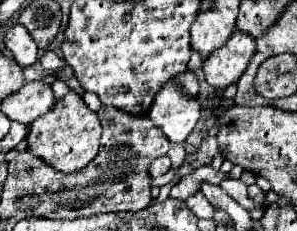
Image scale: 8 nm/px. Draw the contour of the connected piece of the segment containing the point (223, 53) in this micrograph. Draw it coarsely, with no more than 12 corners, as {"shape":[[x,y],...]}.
{"shape":[[234,30],[204,60],[206,82],[238,82],[254,50],[254,38]]}

